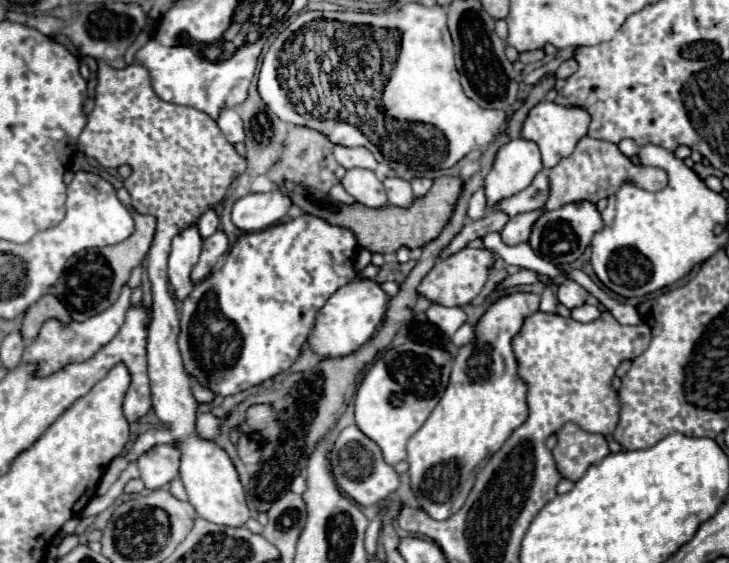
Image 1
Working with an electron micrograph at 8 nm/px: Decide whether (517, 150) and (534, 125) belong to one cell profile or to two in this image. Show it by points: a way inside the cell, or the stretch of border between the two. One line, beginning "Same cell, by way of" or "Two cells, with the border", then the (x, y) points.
Two cells, with the border (520, 137), (522, 139), (527, 139), (531, 142), (535, 142), (535, 144), (539, 147), (542, 163), (545, 170)

